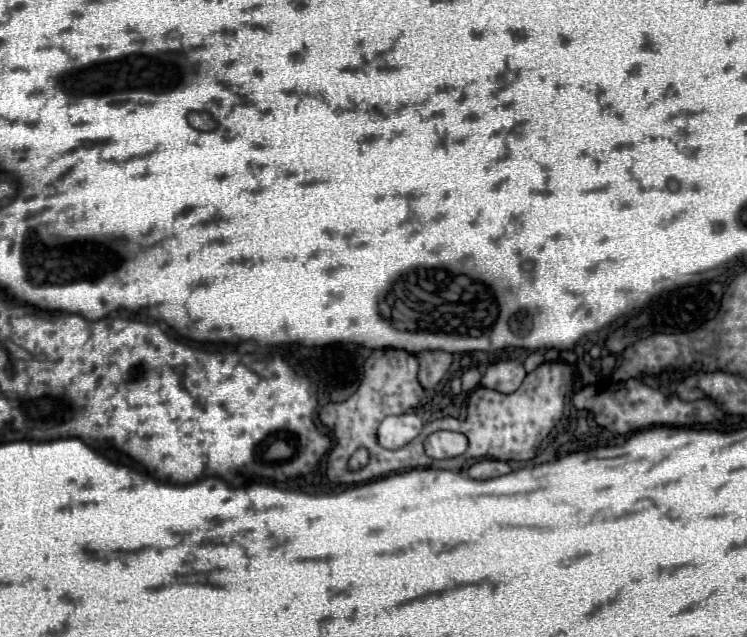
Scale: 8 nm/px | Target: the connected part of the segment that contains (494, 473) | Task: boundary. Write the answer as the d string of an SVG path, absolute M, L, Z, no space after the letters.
M480 460L474 466L468 468L468 476L474 480L490 480L490 478L498 478L502 474L508 474L510 466L506 462L500 460Z

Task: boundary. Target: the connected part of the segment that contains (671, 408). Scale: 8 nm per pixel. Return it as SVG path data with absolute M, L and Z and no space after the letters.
M632 378L624 382L598 382L592 386L580 388L572 404L578 410L592 410L596 422L616 434L630 434L650 426L704 426L712 424L712 412L716 420L724 420L724 412L710 398L702 398L696 402L682 402L677 396L667 397L660 391L644 386L642 381Z

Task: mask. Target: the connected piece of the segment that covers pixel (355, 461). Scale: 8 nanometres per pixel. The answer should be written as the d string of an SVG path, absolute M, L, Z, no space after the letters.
M358 448L354 454L352 454L352 458L348 460L348 468L350 470L360 470L360 468L364 468L368 464L368 452L366 452L366 448Z

